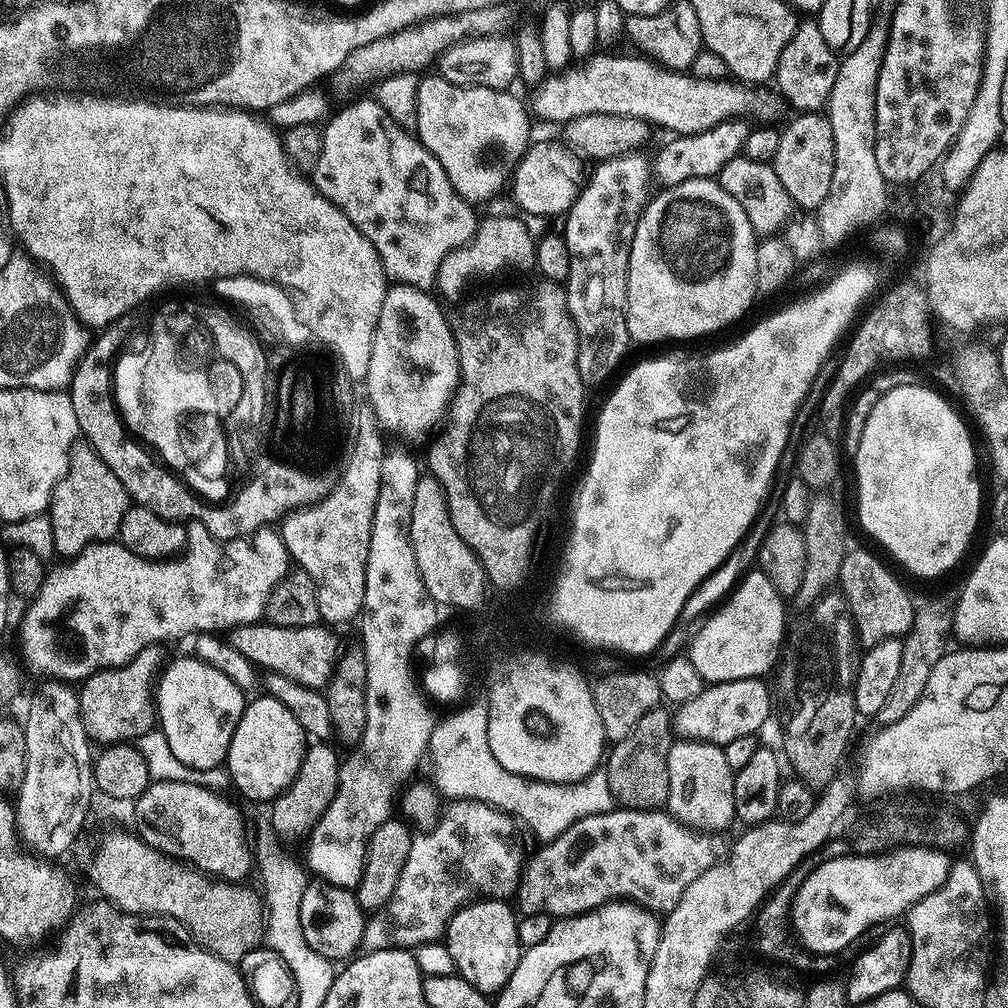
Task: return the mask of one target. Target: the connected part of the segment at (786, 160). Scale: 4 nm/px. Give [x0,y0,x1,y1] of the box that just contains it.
[770,112,834,210]

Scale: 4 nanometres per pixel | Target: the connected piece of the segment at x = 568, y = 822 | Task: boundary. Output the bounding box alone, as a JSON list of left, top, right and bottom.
[426,699,613,842]

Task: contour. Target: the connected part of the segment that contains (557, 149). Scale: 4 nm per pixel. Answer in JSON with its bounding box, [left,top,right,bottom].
[510,143,586,218]

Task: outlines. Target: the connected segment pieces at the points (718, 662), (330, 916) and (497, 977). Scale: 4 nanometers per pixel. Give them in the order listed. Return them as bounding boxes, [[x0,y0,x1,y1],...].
[[686,572,785,684],[300,882,366,961],[442,900,522,994]]

